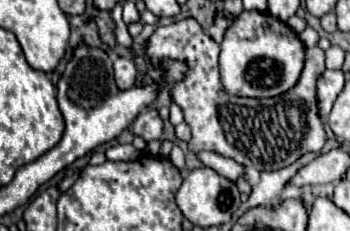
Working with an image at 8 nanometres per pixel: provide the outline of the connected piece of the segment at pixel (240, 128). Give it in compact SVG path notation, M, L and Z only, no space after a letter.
M193 17L179 19L171 25L159 25L151 33L151 37L147 39L143 51L157 69L163 69L165 61L171 61L171 59L187 63L187 77L183 77L183 81L173 83L169 93L171 93L171 99L181 107L185 123L191 127L193 137L189 141L189 149L193 153L205 149L205 151L213 151L223 157L229 157L229 159L241 163L243 167L255 167L257 171L275 171L275 169L291 165L307 151L321 151L323 149L327 135L325 135L323 123L319 119L317 97L315 97L315 83L317 83L319 75L325 71L325 51L323 49L319 49L319 47L307 49L305 69L303 69L297 85L291 91L287 91L279 97L273 97L273 99L233 97L223 89L221 79L219 79L219 65L217 65L219 45L203 31L203 27Z

